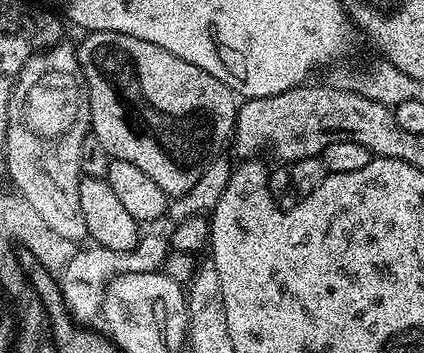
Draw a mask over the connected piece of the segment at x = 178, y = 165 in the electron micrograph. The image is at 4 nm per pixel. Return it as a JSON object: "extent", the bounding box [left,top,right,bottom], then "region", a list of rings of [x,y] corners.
{"extent":[75,32,238,198],"region":[[[89,32],[82,36],[85,37],[82,38],[81,45],[79,43],[76,45],[75,51],[81,67],[81,75],[85,78],[85,86],[89,93],[89,122],[92,135],[94,137],[97,135],[102,150],[107,154],[106,157],[131,162],[131,166],[139,166],[139,170],[143,170],[143,174],[147,174],[147,178],[152,178],[158,184],[159,190],[163,190],[170,198],[187,194],[187,190],[191,190],[191,186],[195,186],[195,182],[199,182],[199,174],[203,174],[205,167],[224,149],[221,147],[224,144],[226,147],[230,143],[233,123],[237,121],[238,97],[226,84],[219,82],[219,78],[207,74],[207,70],[199,70],[199,66],[163,50],[163,46],[155,46],[155,42],[143,42],[143,38],[131,38],[131,34],[119,34],[118,32]]]}

